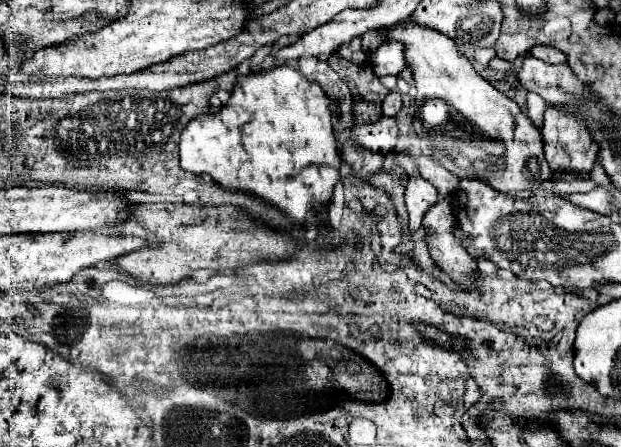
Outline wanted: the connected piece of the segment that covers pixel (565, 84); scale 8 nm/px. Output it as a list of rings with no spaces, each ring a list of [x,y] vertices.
[[[527,56],[523,68],[517,74],[519,82],[527,90],[537,92],[547,104],[573,104],[583,102],[585,84],[571,72],[567,64],[547,64],[533,56]]]

